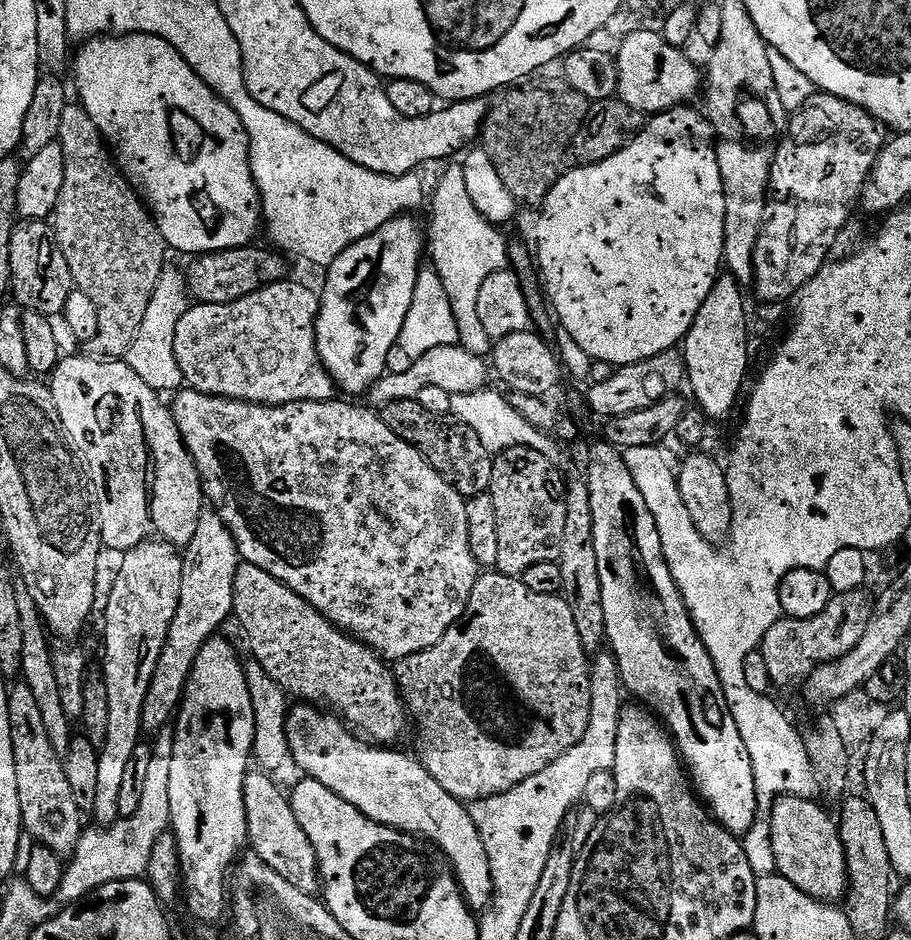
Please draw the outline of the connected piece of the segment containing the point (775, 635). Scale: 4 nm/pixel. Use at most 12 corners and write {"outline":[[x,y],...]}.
{"outline":[[837,592],[822,614],[782,618],[758,651],[773,685],[854,650],[874,596]]}

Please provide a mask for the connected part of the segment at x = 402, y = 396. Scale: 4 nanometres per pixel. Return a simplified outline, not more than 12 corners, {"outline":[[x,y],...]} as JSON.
{"outline":[[459,344],[415,357],[372,385],[376,406],[414,400],[426,386],[483,392],[490,364]]}

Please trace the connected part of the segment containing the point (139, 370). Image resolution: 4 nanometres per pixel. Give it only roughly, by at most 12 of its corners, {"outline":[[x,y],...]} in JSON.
{"outline":[[165,267],[126,363],[161,394],[185,387],[172,331],[190,307],[183,271]]}

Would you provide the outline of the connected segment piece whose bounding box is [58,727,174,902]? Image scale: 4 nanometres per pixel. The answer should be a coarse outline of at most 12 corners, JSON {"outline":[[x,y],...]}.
{"outline":[[171,727],[155,733],[132,816],[85,827],[59,899],[147,873],[169,831]]}

